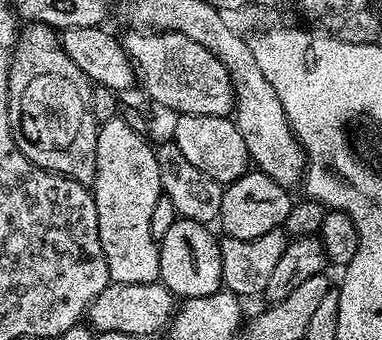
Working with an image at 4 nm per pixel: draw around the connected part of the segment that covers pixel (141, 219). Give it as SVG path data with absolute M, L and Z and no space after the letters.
M120 115L111 117L99 126L96 138L96 178L90 186L98 211L98 235L102 239L102 251L106 255L108 276L116 283L150 283L160 280L160 246L150 231L150 215L154 215L154 203L162 196L159 181L156 149L148 146L148 137L134 131Z

